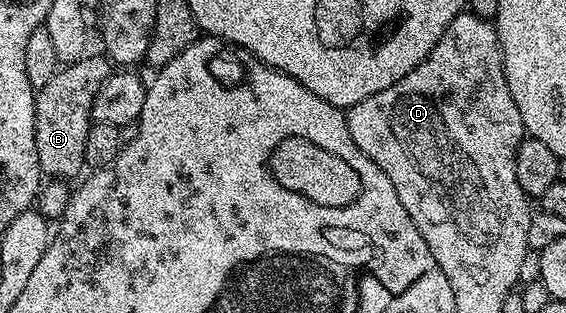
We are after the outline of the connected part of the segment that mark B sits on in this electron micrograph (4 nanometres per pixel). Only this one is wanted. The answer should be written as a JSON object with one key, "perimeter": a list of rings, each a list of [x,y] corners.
{"perimeter":[[[87,55],[76,63],[59,68],[58,72],[44,83],[42,89],[34,94],[34,134],[36,135],[36,155],[38,165],[43,174],[50,179],[67,179],[74,177],[84,169],[84,142],[88,139],[88,131],[92,124],[92,103],[96,99],[96,91],[104,87],[104,79],[108,79],[112,72],[112,65],[105,56],[93,57]]]}

